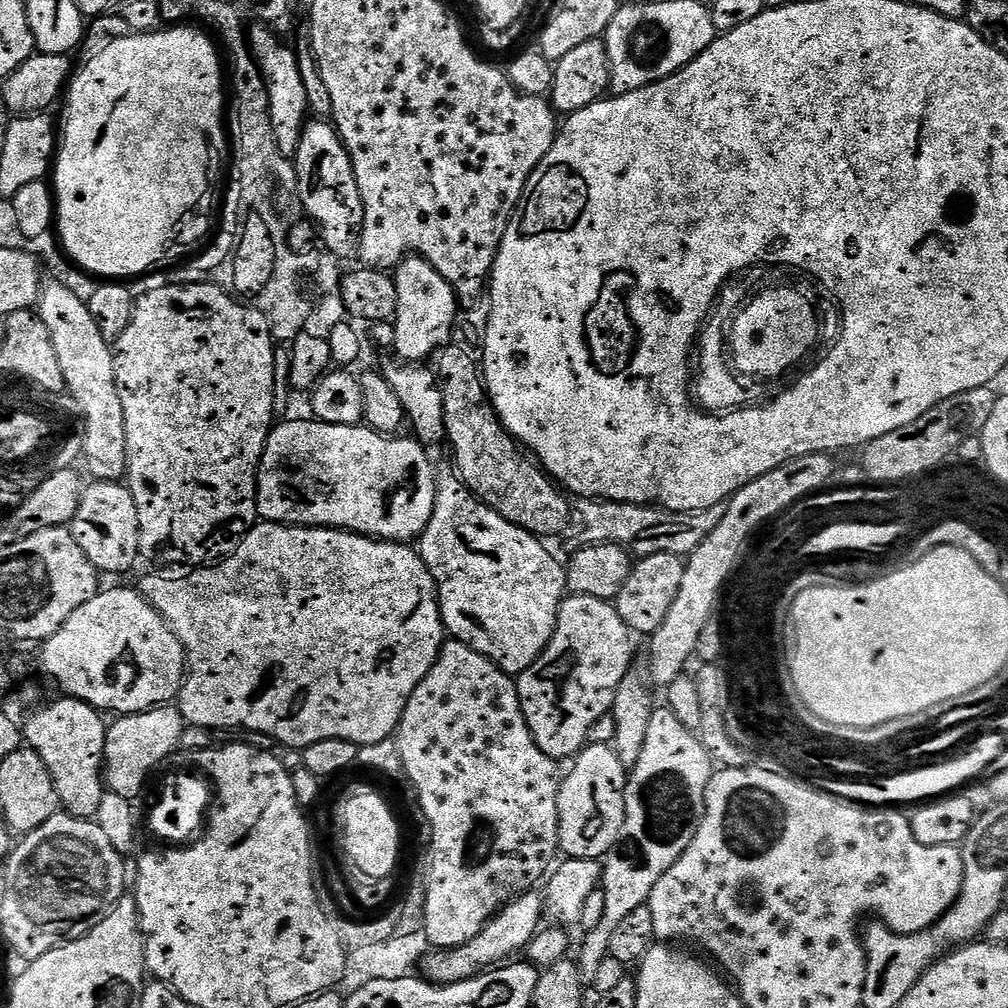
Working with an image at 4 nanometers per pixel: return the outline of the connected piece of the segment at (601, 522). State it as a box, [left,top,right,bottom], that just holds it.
[574,499,725,558]

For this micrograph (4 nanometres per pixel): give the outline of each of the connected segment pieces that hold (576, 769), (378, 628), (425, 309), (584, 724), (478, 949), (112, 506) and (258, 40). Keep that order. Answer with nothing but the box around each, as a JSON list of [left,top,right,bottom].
[[558,744,628,860],[138,522,446,750],[393,254,458,362],[515,594,634,762],[423,891,544,984],[70,480,141,574],[246,26,309,157]]

